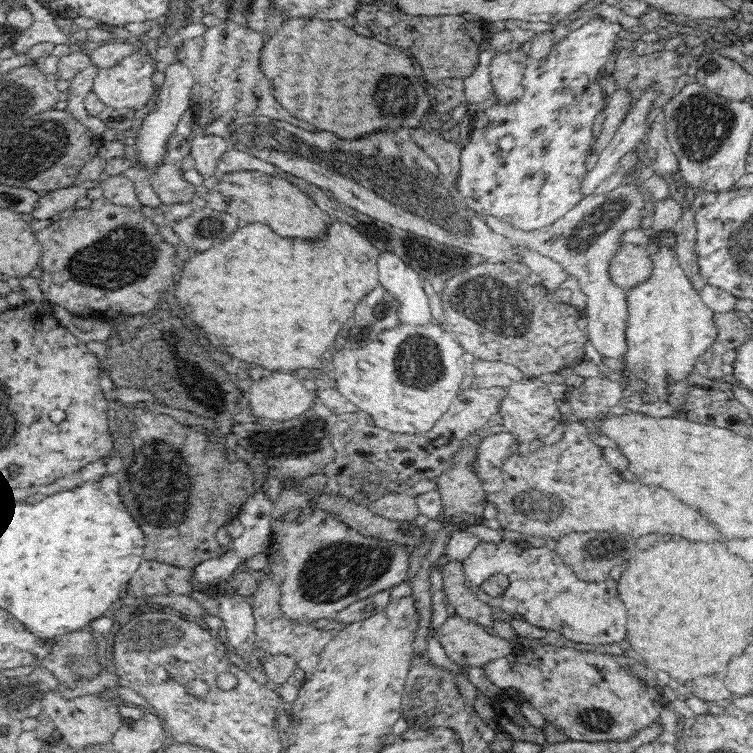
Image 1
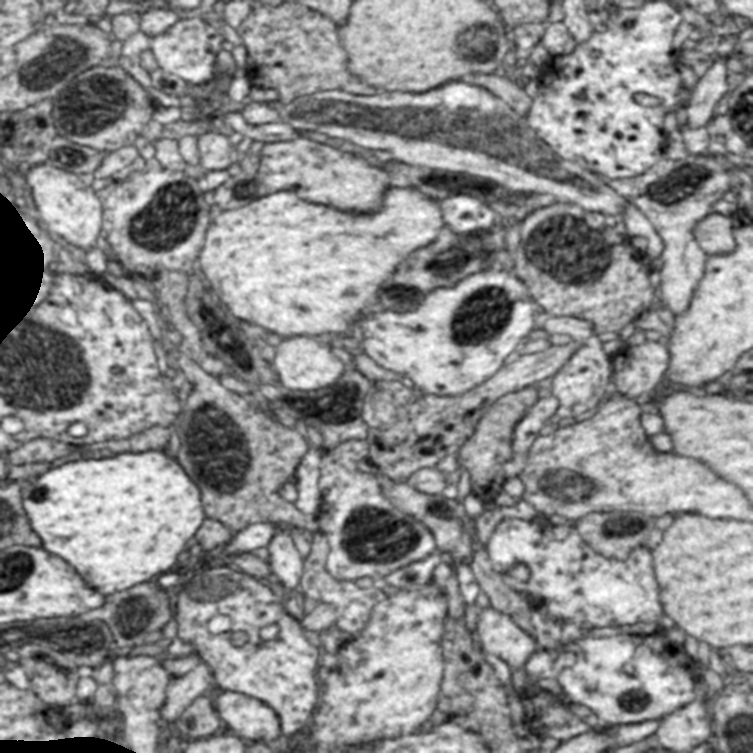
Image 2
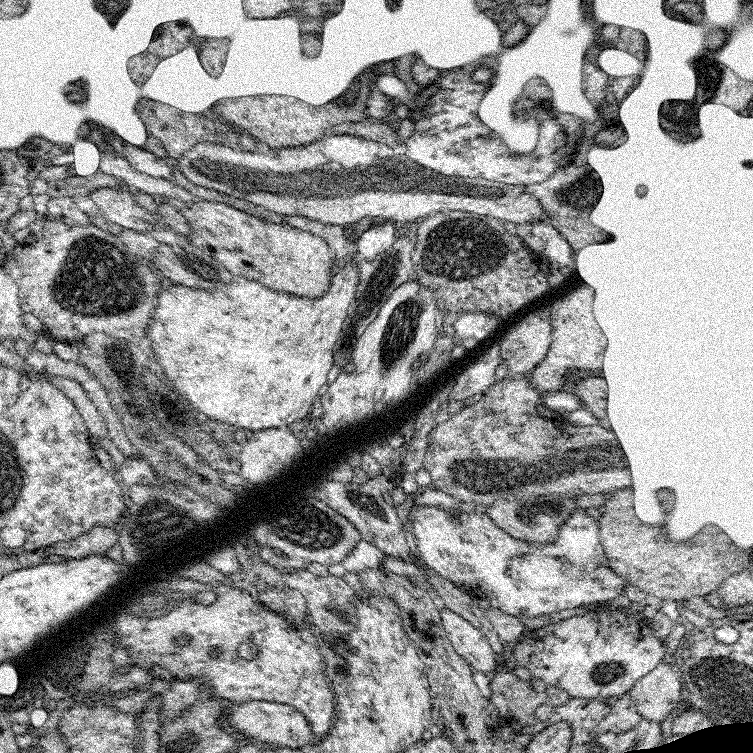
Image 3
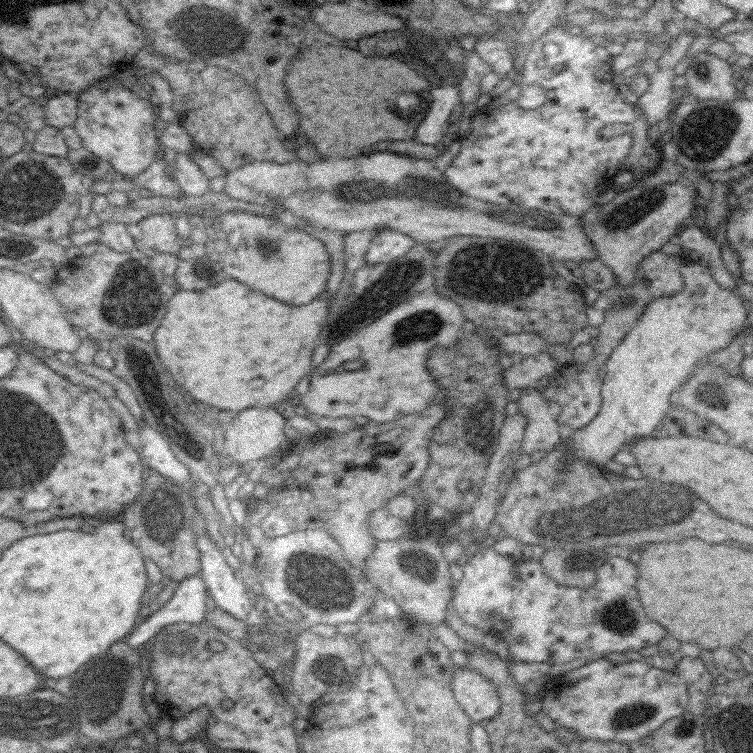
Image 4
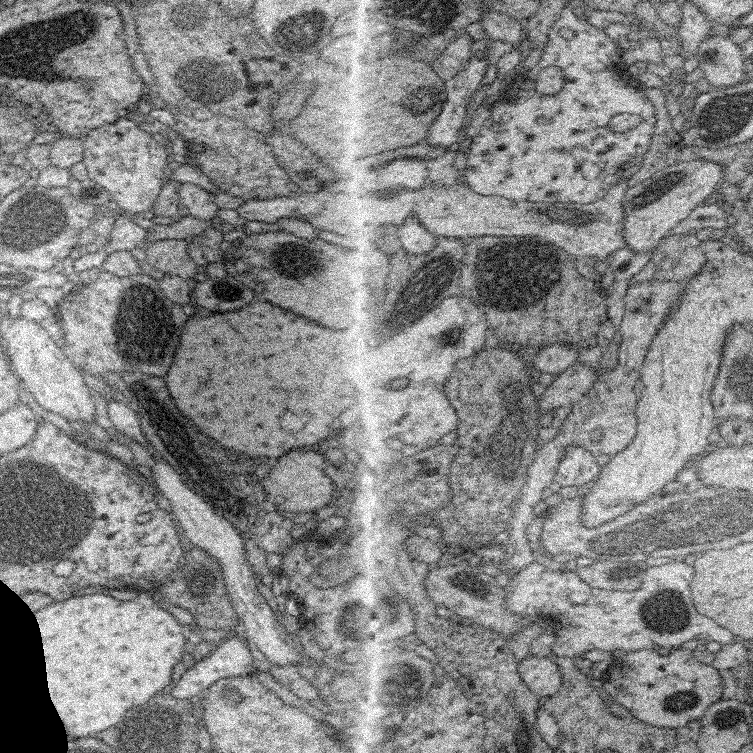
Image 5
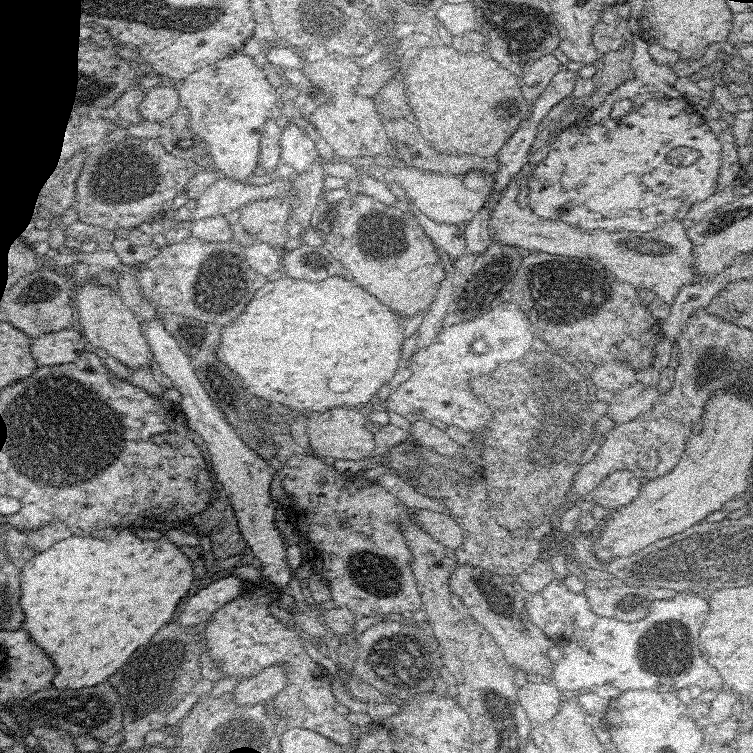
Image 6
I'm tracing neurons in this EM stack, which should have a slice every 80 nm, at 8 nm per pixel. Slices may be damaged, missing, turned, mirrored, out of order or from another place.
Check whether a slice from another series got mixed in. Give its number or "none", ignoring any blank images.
none

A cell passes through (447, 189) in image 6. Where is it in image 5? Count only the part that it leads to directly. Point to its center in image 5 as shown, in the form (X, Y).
(384, 196)

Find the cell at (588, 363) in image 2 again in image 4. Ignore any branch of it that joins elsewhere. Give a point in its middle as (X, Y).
(544, 433)

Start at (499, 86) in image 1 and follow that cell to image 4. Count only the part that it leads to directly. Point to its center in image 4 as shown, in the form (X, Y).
(496, 51)

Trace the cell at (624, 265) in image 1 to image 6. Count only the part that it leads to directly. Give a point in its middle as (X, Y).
(748, 303)

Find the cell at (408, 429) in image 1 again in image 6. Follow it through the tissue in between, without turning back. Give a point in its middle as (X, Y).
(438, 390)

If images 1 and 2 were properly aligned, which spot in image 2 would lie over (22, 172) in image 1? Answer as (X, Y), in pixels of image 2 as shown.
(78, 129)

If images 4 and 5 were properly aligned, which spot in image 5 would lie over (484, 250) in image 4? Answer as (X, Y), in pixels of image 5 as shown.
(507, 252)

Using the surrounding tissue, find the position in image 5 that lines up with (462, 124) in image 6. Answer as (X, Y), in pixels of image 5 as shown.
(374, 126)

